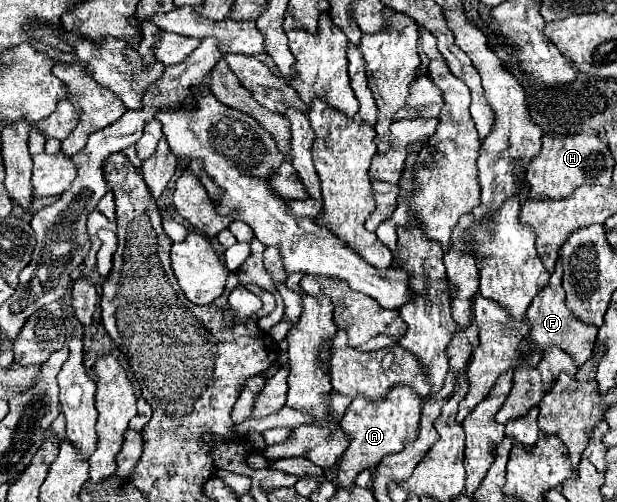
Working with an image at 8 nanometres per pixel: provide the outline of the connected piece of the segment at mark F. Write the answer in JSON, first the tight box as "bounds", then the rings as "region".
{"bounds":[518,263,596,365],"region":[[[556,263],[556,271],[550,275],[546,287],[542,289],[542,293],[538,293],[538,297],[534,297],[532,305],[526,311],[526,317],[532,323],[532,329],[528,333],[528,337],[520,343],[518,353],[522,355],[524,361],[528,361],[530,365],[538,365],[538,361],[544,355],[544,349],[548,345],[558,345],[560,349],[564,349],[566,353],[570,353],[574,357],[574,361],[580,365],[584,365],[594,349],[596,343],[596,333],[594,333],[594,325],[586,325],[582,321],[578,321],[578,317],[574,317],[574,313],[568,309],[566,305],[566,293],[562,289],[562,263]]]}

